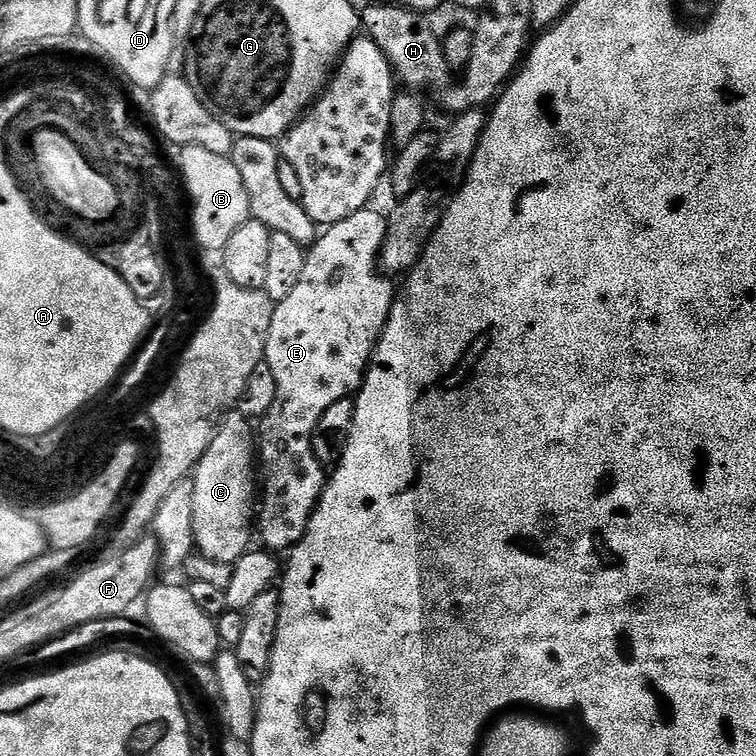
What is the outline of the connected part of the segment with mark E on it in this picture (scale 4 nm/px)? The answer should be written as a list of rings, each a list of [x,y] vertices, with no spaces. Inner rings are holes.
[[[369,206],[358,210],[358,214],[350,214],[350,218],[342,218],[342,222],[329,224],[317,235],[315,244],[311,245],[306,252],[306,267],[302,269],[302,278],[294,286],[294,291],[287,298],[275,301],[270,318],[270,330],[266,338],[266,350],[264,351],[263,363],[270,366],[274,373],[274,386],[276,387],[276,397],[274,406],[265,416],[258,420],[258,464],[262,469],[262,487],[258,492],[258,540],[261,540],[263,547],[268,550],[285,548],[291,550],[296,543],[304,536],[306,526],[310,522],[312,512],[318,506],[320,496],[324,492],[326,483],[326,468],[320,465],[320,460],[316,457],[317,445],[314,443],[314,433],[322,414],[326,414],[327,408],[334,406],[342,398],[352,396],[360,391],[360,386],[364,382],[364,376],[368,372],[368,365],[372,362],[372,352],[376,348],[376,343],[380,341],[380,334],[384,330],[384,323],[388,320],[388,315],[392,309],[392,301],[396,299],[397,289],[392,289],[392,284],[387,275],[382,271],[380,263],[380,251],[386,238],[388,221],[385,213],[375,212],[375,207]]]

